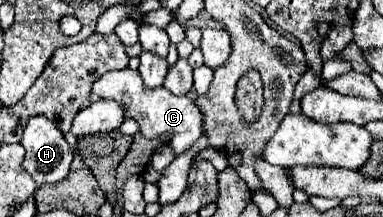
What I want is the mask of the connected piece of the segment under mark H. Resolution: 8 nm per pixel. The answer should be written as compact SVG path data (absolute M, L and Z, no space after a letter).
M45 116L29 118L21 144L25 148L23 168L31 178L43 184L61 182L71 168L71 148L63 138L63 132Z

